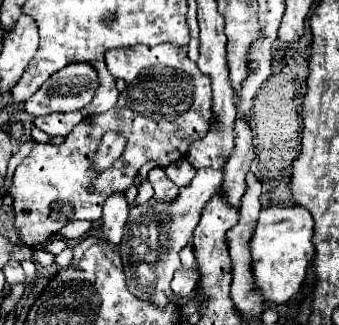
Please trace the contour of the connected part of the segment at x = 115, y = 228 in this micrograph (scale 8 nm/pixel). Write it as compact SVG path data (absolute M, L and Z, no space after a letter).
M112 194L106 204L104 204L104 212L102 212L102 232L106 236L108 242L112 244L120 244L122 240L122 232L126 226L126 218L128 218L128 204L124 194Z

